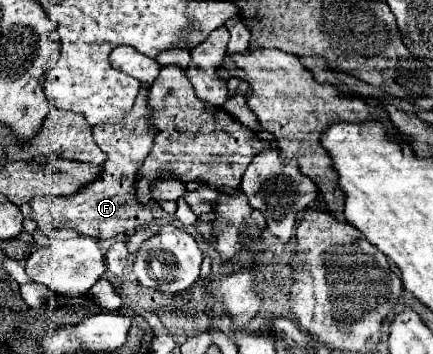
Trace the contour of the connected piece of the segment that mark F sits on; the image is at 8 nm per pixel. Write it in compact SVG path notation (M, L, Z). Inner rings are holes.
M142 88L134 108L120 122L92 126L94 142L108 156L98 178L68 196L36 196L30 200L28 218L34 220L48 238L52 238L58 228L74 228L84 236L108 240L152 222L152 212L142 206L134 194L136 166L140 166L152 146L152 126L148 126L148 114L152 114L152 110L148 110L148 90Z

